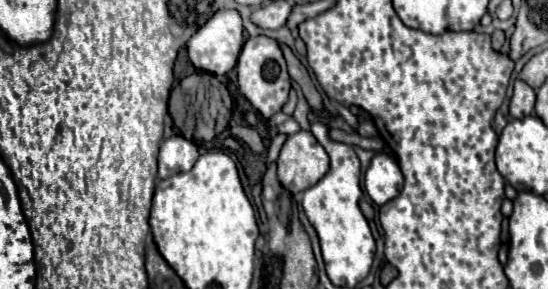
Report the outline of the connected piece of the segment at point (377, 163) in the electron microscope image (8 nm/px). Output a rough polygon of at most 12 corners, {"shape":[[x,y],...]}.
{"shape":[[378,152],[364,176],[368,196],[382,206],[400,194],[404,178]]}

